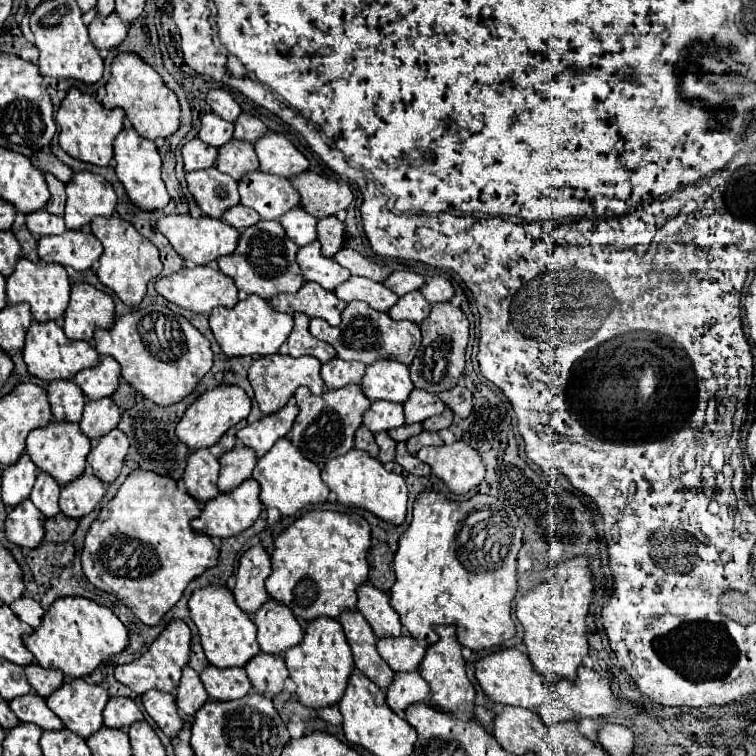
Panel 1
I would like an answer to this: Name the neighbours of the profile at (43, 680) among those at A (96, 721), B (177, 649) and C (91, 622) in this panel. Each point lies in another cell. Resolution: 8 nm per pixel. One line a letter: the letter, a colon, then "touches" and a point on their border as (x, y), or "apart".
A: touches (56, 689)
B: apart
C: touches (50, 667)

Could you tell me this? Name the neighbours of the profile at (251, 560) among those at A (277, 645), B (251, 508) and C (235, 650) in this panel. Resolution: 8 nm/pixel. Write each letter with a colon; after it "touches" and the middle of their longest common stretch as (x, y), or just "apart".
A: touches (261, 606)
B: apart
C: touches (238, 605)

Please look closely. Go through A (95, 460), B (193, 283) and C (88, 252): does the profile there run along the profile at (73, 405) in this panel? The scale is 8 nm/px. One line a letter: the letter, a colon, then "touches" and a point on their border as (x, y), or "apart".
A: apart
B: apart
C: apart

